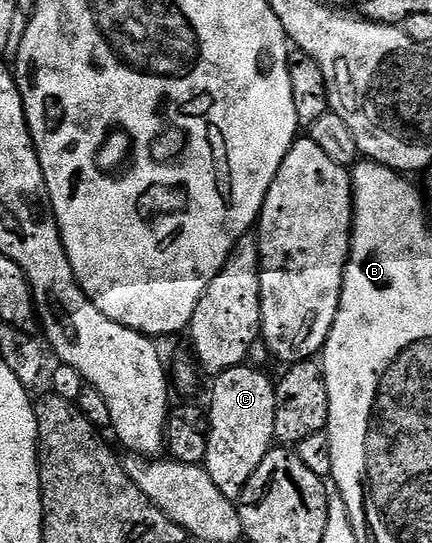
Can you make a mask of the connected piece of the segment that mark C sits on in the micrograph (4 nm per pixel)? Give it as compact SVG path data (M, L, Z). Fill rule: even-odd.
M251 364L236 365L225 373L219 374L212 385L212 406L206 409L208 419L208 446L204 468L208 470L210 479L214 479L214 487L226 495L226 499L236 501L242 495L250 475L258 471L258 463L266 459L266 455L274 447L276 432L274 431L274 411L276 410L276 387L273 378L268 378L260 369L251 369Z

